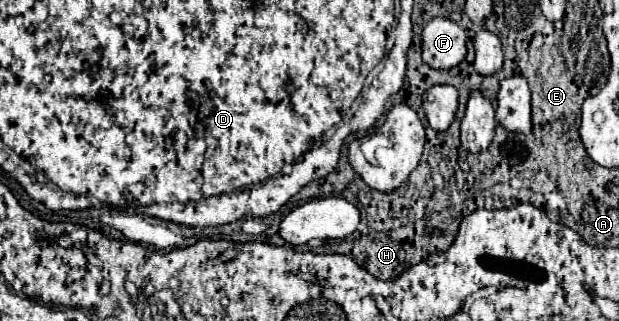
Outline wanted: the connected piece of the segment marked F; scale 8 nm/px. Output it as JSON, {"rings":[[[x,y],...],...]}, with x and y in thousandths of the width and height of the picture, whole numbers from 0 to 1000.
{"rings":[[[703,53],[683,90],[683,190],[700,215],[738,209],[754,171],[754,103],[732,65]]]}

